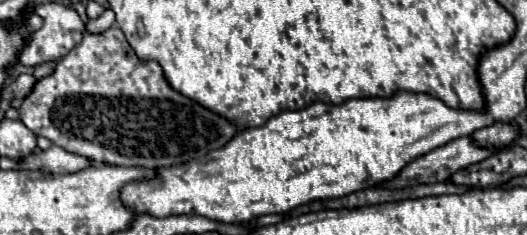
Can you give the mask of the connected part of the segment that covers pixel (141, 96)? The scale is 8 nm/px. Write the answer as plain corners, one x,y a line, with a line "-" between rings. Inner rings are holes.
108,28
98,36
86,34
74,50
58,60
52,76
36,82
20,106
20,120
36,136
44,136
52,144
68,152
82,154
92,162
142,168
168,168
200,160
200,156
206,156
216,148
224,148
224,144
238,134
232,120
172,90
164,78
162,66
156,60
140,60
120,28

